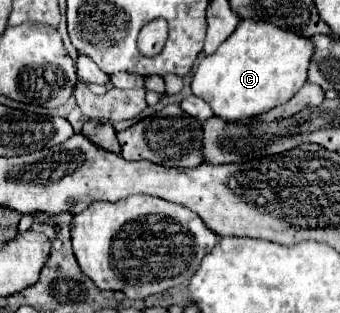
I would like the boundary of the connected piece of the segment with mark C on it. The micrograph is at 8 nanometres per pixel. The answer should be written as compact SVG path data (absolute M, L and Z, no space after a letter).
M241 20L237 30L197 66L191 82L195 96L201 96L217 118L239 122L285 104L307 82L313 44L303 36L281 30L269 22Z

